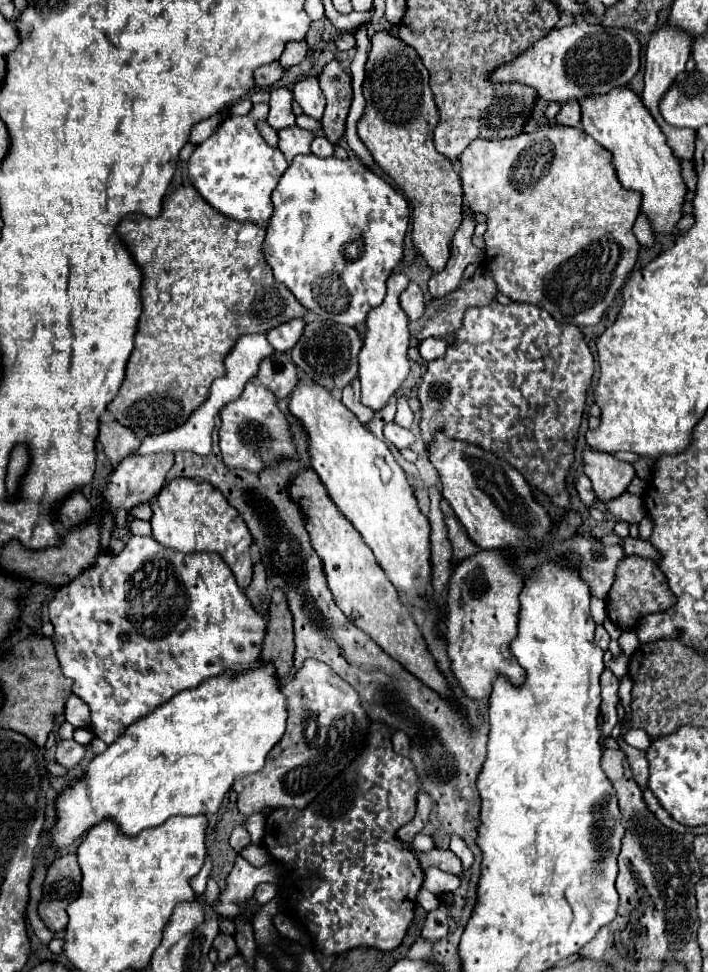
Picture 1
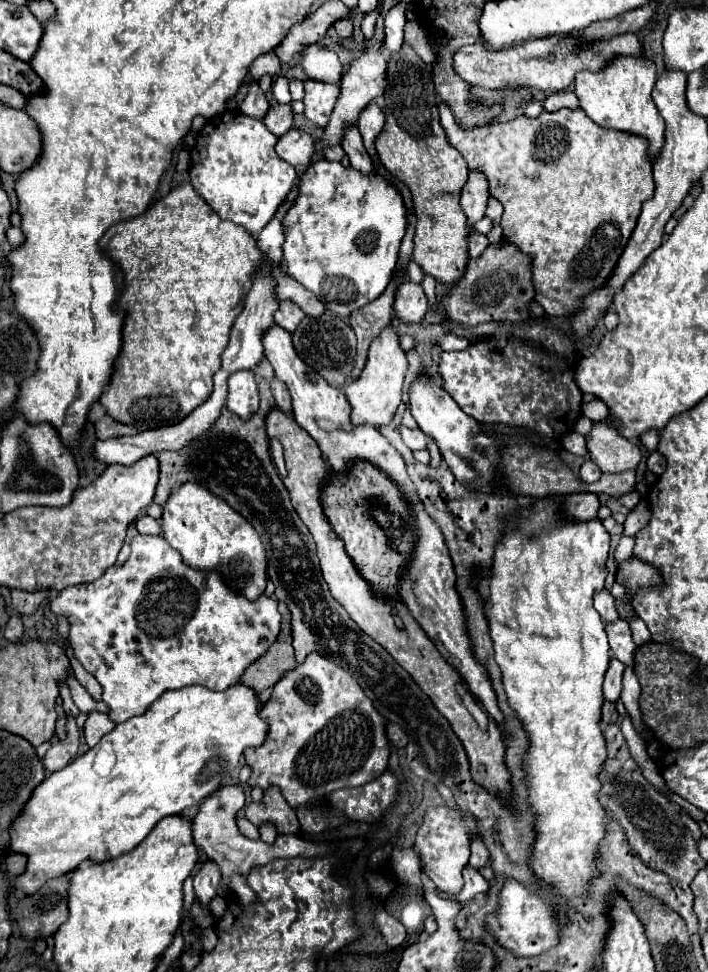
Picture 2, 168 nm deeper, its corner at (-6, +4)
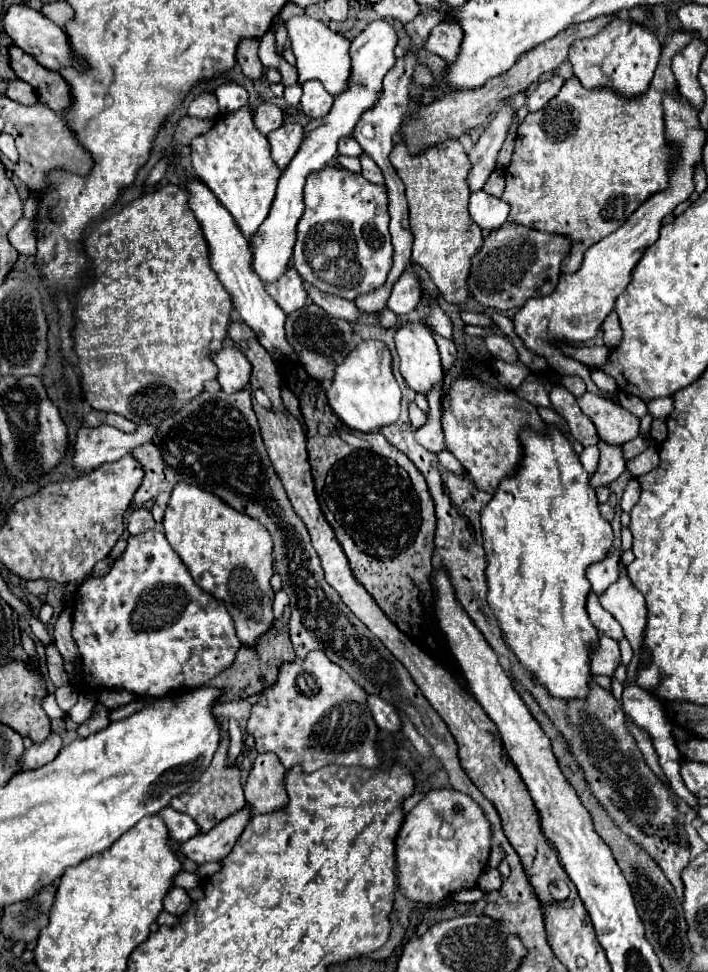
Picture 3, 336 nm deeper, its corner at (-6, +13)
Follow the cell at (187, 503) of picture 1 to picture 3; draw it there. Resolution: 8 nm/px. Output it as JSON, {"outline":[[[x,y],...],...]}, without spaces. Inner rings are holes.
{"outline":[[[179,482],[173,488],[163,518],[163,530],[195,584],[225,604],[233,616],[241,644],[255,650],[259,636],[265,634],[275,620],[271,610],[275,592],[269,584],[273,576],[271,534],[257,520],[251,520],[241,512],[231,512],[223,500],[187,482]]]}

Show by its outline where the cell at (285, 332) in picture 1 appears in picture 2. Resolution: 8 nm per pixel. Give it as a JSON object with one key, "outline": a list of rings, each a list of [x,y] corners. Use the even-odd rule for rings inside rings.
{"outline":[[[291,301],[281,303],[279,309],[275,311],[275,323],[289,333],[293,333],[297,329],[297,325],[303,321],[303,317],[305,317],[305,313]]]}

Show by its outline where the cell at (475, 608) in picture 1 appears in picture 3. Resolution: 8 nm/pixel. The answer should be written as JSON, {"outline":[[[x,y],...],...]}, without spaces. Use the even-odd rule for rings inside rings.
{"outline":[[[599,440],[597,446],[601,450],[601,460],[599,460],[597,472],[591,478],[593,488],[611,484],[625,470],[625,458],[623,458],[623,448],[621,446],[611,446],[611,444],[603,442],[603,440]]]}

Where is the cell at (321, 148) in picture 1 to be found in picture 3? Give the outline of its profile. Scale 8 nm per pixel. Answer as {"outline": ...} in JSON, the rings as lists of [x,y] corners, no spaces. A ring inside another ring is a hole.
{"outline":[[[343,136],[339,140],[339,154],[345,154],[345,156],[361,156],[363,154],[363,148],[359,148],[359,144],[351,136]]]}

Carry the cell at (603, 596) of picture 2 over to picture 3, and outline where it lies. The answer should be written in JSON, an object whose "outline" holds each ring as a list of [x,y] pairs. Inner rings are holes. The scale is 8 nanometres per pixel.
{"outline":[[[621,548],[615,552],[609,552],[601,562],[591,564],[587,568],[587,578],[593,586],[593,592],[599,596],[603,590],[607,590],[617,578],[619,578],[619,560],[621,560]]]}

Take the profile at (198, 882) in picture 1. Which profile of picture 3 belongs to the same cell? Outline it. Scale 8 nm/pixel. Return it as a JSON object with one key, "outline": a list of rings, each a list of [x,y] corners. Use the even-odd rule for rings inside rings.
{"outline":[[[171,888],[171,890],[167,892],[167,896],[163,898],[163,908],[165,908],[167,912],[175,914],[175,916],[187,912],[189,906],[191,906],[191,898],[189,898],[187,892],[181,890],[181,888]]]}

